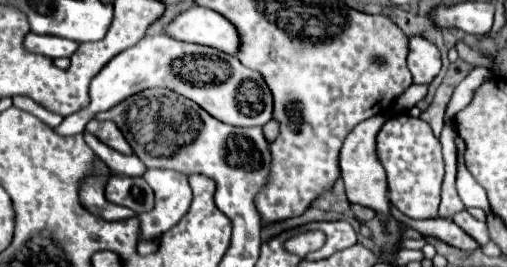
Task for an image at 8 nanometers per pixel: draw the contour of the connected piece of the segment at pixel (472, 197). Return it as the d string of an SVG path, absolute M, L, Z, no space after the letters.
M460 136L456 138L457 176L456 189L465 208L482 208L487 214L491 212L487 194L484 188L472 178L472 174L464 166L466 145Z

